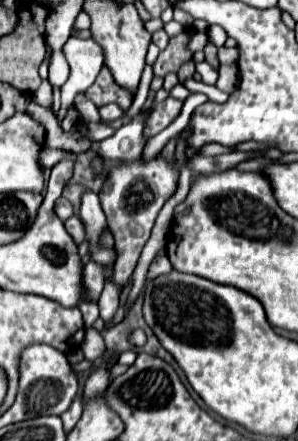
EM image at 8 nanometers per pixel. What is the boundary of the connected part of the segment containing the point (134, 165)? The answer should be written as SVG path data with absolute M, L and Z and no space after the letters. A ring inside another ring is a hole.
M161 156L151 160L151 162L129 162L121 164L109 170L109 178L103 184L103 190L99 192L103 212L107 216L109 228L115 236L115 248L119 252L117 262L113 266L113 284L123 286L129 276L133 274L139 254L149 240L151 228L155 224L155 218L165 204L165 200L177 190L177 180L179 180L179 168L167 164Z

